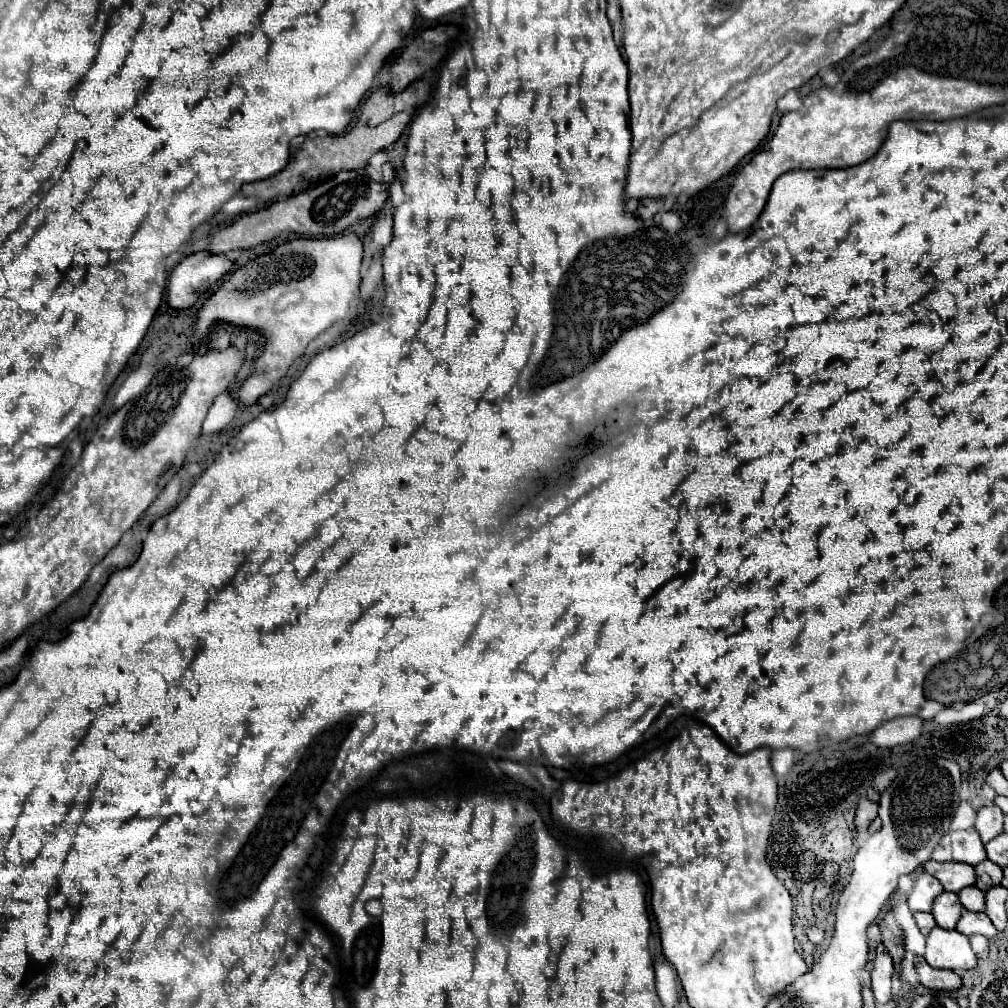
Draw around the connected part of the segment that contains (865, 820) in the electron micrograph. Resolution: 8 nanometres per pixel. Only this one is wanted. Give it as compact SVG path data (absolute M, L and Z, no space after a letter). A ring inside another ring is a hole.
M860 797L858 809L856 809L856 829L866 831L868 825L878 817L878 803L870 801L868 797Z

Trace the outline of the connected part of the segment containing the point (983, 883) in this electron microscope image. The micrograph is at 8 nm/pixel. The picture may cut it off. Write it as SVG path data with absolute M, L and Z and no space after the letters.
M982 861L976 867L976 887L982 891L988 891L994 885L1000 885L1002 881L1002 867L992 861Z

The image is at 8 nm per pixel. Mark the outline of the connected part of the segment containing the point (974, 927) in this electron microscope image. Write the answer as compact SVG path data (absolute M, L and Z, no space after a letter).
M970 911L962 913L962 917L960 917L958 925L956 925L956 931L964 933L968 937L974 935L974 933L980 933L984 937L994 937L998 933L986 913L970 913Z

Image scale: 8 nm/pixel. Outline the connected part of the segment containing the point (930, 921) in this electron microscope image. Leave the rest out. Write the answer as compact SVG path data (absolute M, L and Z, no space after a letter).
M914 913L914 919L916 919L922 935L928 935L932 931L932 927L936 927L936 921L934 921L932 913Z

